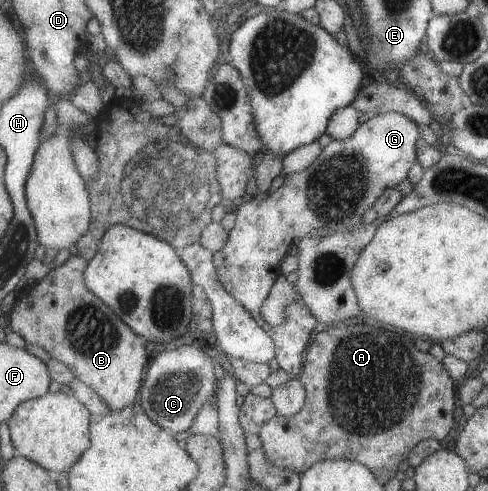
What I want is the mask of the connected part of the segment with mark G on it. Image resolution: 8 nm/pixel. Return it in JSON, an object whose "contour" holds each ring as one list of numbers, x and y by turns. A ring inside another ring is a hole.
{"contour":[[389,111,379,113,359,125,357,132,348,139,332,139,321,151,318,159,306,169,295,174,288,174,283,184,274,192,265,196,255,196,241,204,237,211,236,222,230,230,230,239,223,250,214,253,220,281,223,286,236,296,252,313,255,320,270,333,276,344,276,359,280,368,297,377,302,373,306,361,307,346,311,342,313,330,317,328,318,318,307,308,302,300,291,304,285,310,285,322,273,326,262,315,262,306,269,298,273,285,281,276,281,262,287,256,291,244,297,244,303,237,318,238,331,236,333,233,351,232,363,220,365,212,373,208,377,199,386,188,397,187,409,176,409,170,418,162,417,142,419,142,418,124,406,114]]}

